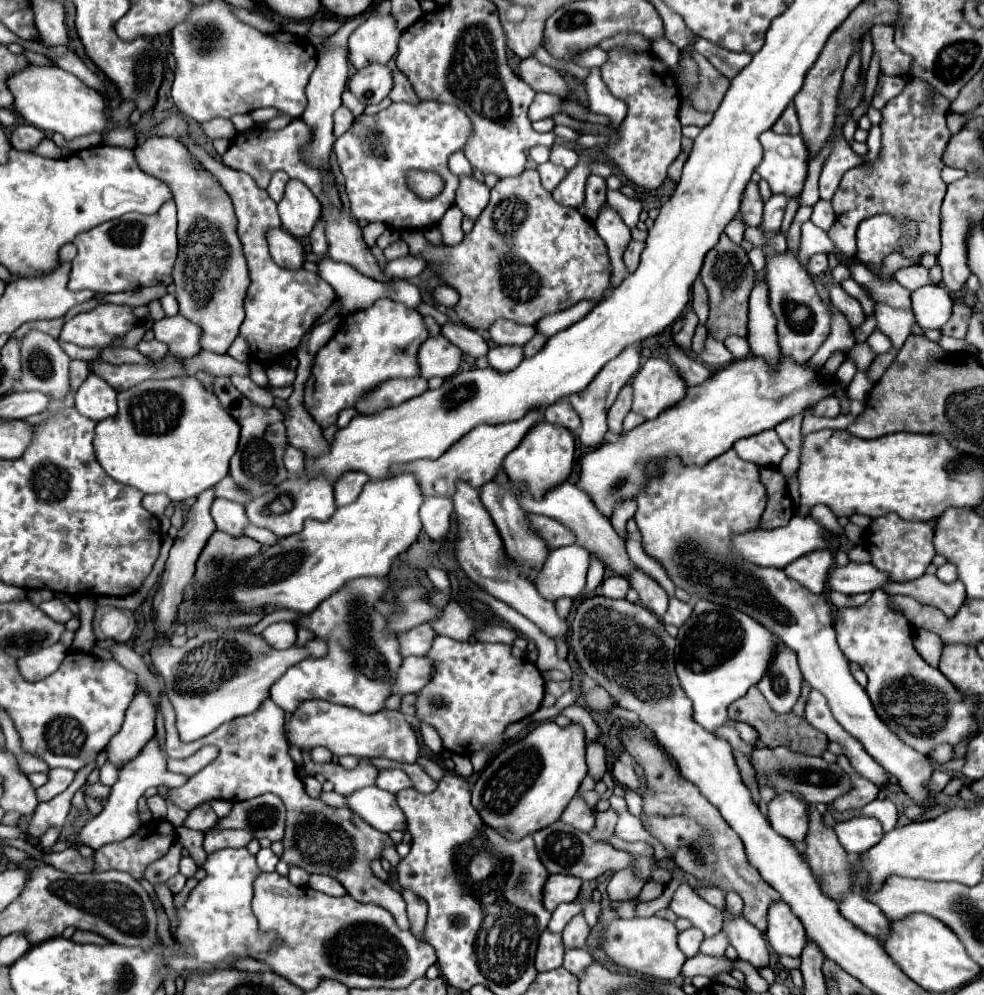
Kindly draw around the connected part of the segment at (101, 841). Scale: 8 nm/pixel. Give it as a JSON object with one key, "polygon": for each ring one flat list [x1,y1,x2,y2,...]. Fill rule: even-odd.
{"polygon":[[156,736,148,740,148,744,142,748,142,752,136,756,136,760,130,760,130,764,122,766,118,770,118,782,112,786,112,792,108,796,108,802,102,810,102,814,94,816,88,820,88,824,82,828,78,834,78,844,88,846,92,850,98,850,110,842,124,840,132,836,140,828,140,818,138,818,138,800,144,796,146,788,152,786,166,786,166,788,178,788,182,786,188,778,182,774,172,774,166,768,166,752,160,748,160,742]]}

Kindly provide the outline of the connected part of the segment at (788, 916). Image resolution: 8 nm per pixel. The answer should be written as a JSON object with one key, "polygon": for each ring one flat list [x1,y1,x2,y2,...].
{"polygon":[[776,902,770,906,766,938,776,954,800,958,806,946,806,932,786,902]]}

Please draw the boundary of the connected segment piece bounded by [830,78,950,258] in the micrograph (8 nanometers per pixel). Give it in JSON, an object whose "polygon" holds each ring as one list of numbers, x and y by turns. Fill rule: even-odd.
{"polygon":[[912,78,902,94,892,98,884,110,882,110,882,156,874,166,870,168,854,168,844,174,840,180,840,186,832,198,832,208,836,214,836,222,830,228,830,240,834,242,836,250,846,254,846,256,856,256,856,230,858,224,864,218,870,218,874,214,890,214,902,222,914,222,918,228,916,238,910,242,904,242,900,246,900,254,906,258,922,258,924,254,934,254,938,256,940,252,940,206,946,194,946,184,940,178,940,170,944,168,942,154,948,146,950,140,950,130,946,126,946,112,950,108,950,102,940,96,938,92,934,94,934,106,926,108,926,94,930,86,918,78]]}

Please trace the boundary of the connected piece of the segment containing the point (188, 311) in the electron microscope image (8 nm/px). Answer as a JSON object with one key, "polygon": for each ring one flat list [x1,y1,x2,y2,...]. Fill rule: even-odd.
{"polygon":[[152,136,134,146,134,158,140,168,164,180,178,208,178,260,174,262,174,286,180,314,200,324,202,340,200,348,214,354,226,354,238,328,244,322,244,296,250,286,248,266,242,254,242,244,236,234,236,216,230,196,222,190,218,180,202,172,190,158,188,148,176,138]]}

